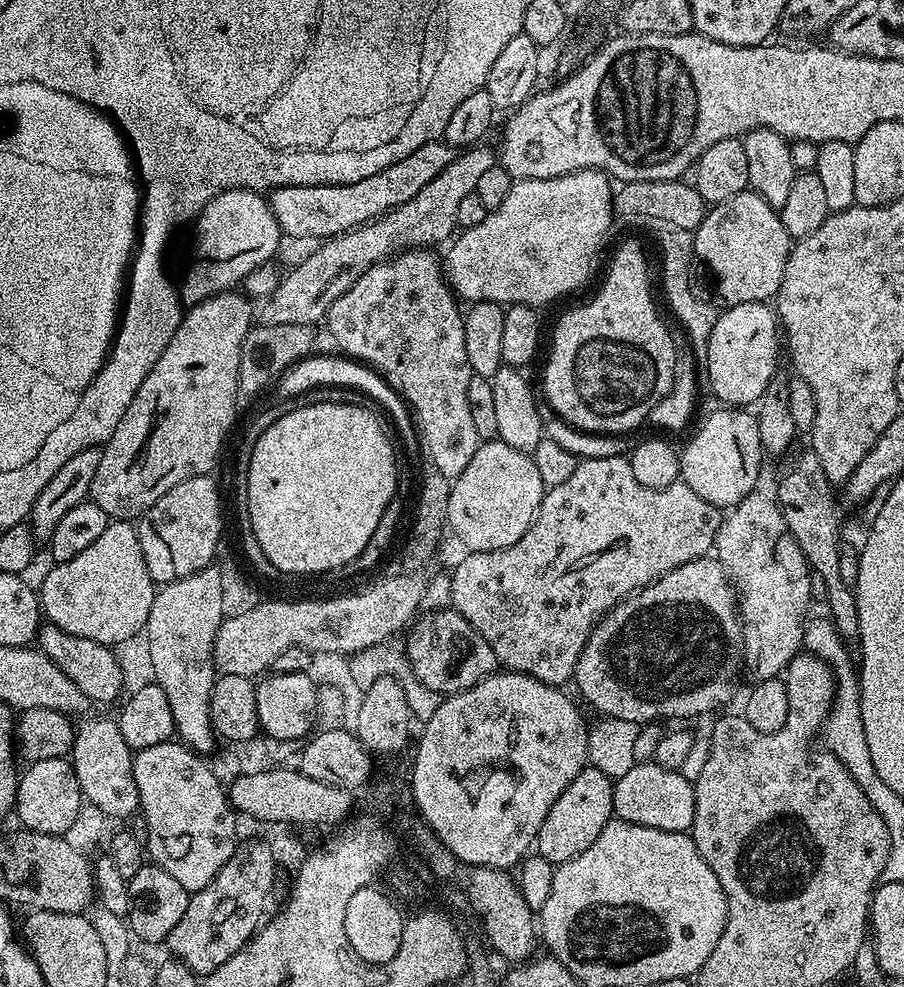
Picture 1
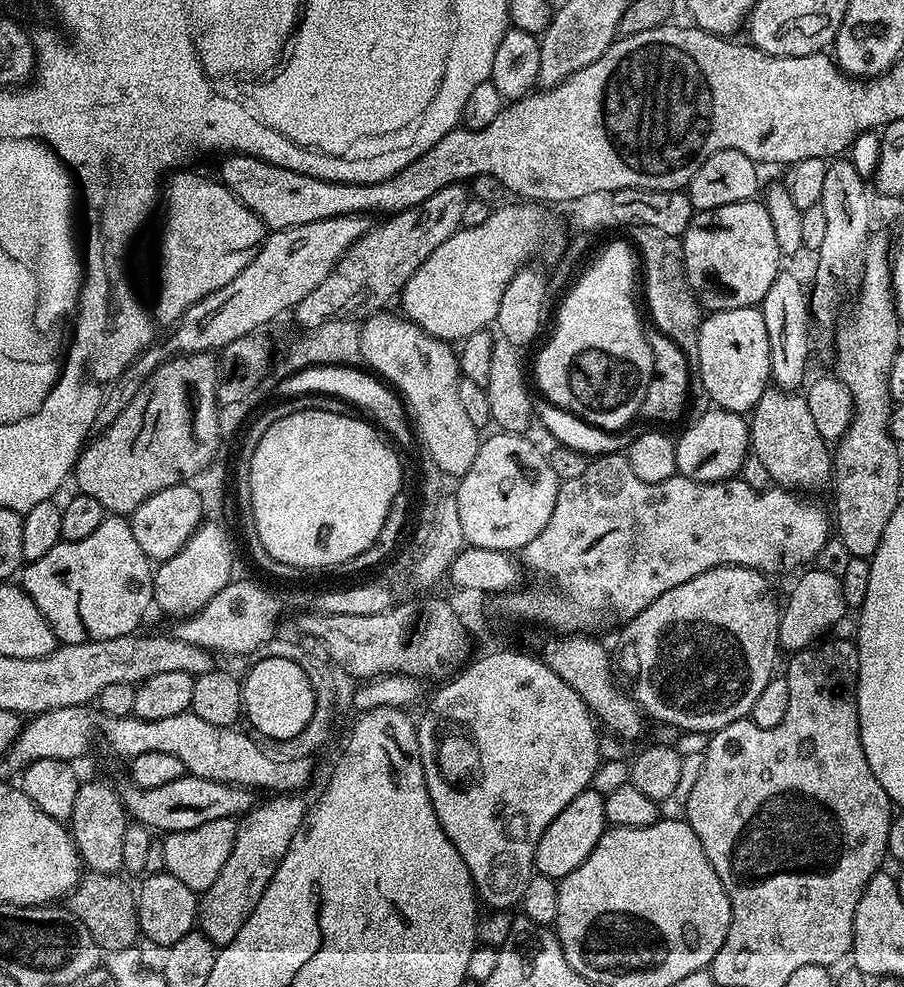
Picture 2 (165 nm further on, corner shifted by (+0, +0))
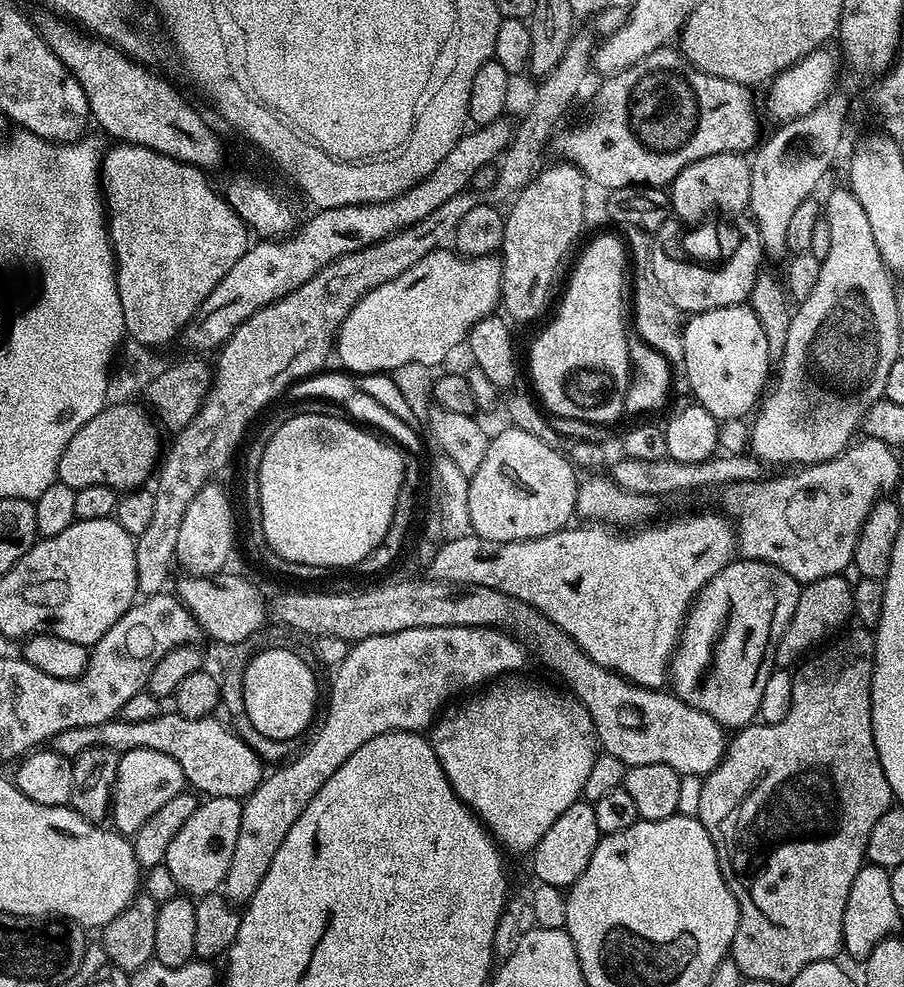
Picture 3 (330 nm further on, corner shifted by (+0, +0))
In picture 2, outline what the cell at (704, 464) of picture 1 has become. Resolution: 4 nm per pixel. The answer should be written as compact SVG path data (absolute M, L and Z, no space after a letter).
M718 407L701 412L695 418L697 420L681 436L675 437L677 473L681 476L688 476L692 480L700 480L703 484L733 479L739 473L742 462L750 455L748 420L741 413L727 412L724 408Z

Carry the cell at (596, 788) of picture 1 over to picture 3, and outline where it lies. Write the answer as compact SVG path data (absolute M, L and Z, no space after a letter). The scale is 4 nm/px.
M584 798L578 799L569 808L562 810L562 814L558 814L558 822L554 822L554 826L542 834L538 846L532 849L532 872L539 883L567 890L580 877L582 870L586 870L602 835L594 819L592 804L586 801Z

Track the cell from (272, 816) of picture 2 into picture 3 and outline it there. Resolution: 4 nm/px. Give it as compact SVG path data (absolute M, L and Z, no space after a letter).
M478 626L415 628L355 641L349 647L346 662L342 662L342 666L335 669L332 693L328 696L328 713L325 714L324 725L313 738L312 745L301 756L293 755L287 762L281 763L277 772L269 771L259 786L243 797L244 809L240 819L238 842L234 846L234 855L230 857L230 870L226 870L222 895L231 900L233 905L244 906L250 898L254 898L254 894L258 894L258 886L262 886L262 878L266 878L266 870L270 870L270 862L274 862L278 846L286 842L290 826L298 822L302 810L310 806L314 794L318 794L318 790L326 786L330 774L334 774L338 766L342 766L342 762L346 762L346 758L350 758L350 754L358 750L358 746L366 746L370 738L393 732L419 733L427 729L437 719L438 713L445 707L443 704L451 696L464 691L467 693L485 682L519 673L523 669L520 667L524 664L524 652L526 653L525 645L517 637L499 628Z

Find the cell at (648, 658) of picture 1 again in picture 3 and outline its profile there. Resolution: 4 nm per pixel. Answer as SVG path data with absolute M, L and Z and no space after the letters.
M736 558L733 559L732 563L726 565L725 568L700 591L699 596L696 597L692 607L688 610L687 616L684 618L684 627L682 629L680 643L673 655L670 665L670 688L675 696L682 702L694 706L694 710L702 710L702 714L710 714L710 718L714 718L717 722L724 725L725 729L739 730L753 723L753 721L759 717L762 690L766 686L766 678L770 678L770 674L776 668L776 648L780 644L782 634L794 614L794 606L798 606L801 587L800 581L795 580L790 574L786 574L786 570L782 570L778 566L767 564L761 560Z

